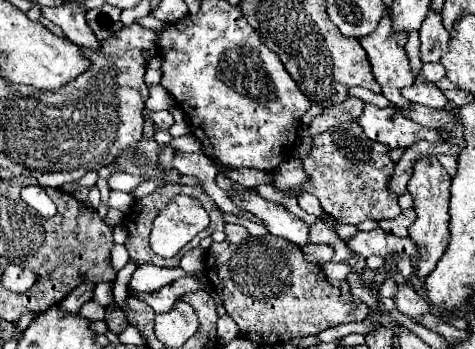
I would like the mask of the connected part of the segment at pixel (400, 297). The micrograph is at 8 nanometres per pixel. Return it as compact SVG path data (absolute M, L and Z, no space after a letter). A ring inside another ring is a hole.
M402 286L398 288L398 294L394 296L398 312L412 318L412 320L420 320L422 316L426 316L430 312L430 304L426 298L422 298L414 288L410 286Z

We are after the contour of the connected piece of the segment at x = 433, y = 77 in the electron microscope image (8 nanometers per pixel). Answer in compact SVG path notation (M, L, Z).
M424 64L422 76L424 76L424 80L436 84L440 78L444 78L444 66L442 64Z

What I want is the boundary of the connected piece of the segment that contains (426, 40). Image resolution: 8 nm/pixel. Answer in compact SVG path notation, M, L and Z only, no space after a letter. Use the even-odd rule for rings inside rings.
M428 12L424 24L420 26L420 60L422 62L440 62L442 54L448 48L450 34L442 26L442 16Z

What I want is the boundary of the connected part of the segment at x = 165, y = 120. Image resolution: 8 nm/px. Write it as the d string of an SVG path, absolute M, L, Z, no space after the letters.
M160 110L160 112L152 112L150 114L152 122L164 130L170 130L170 126L174 124L174 116L168 112L168 110Z

